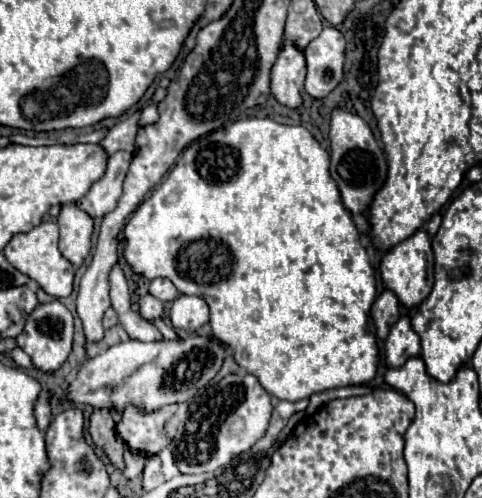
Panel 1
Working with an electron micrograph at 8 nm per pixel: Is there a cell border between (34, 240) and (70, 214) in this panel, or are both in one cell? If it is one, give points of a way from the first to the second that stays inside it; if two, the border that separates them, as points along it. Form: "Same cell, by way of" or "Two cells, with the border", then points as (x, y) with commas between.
Two cells, with the border (56, 220), (57, 225), (59, 226), (60, 252), (64, 255), (64, 258), (72, 262), (72, 264), (77, 269)

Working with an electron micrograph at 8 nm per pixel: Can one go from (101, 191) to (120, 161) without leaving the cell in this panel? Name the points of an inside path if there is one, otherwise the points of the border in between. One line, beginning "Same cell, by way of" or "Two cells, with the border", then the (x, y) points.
Same cell, by way of (111, 176)

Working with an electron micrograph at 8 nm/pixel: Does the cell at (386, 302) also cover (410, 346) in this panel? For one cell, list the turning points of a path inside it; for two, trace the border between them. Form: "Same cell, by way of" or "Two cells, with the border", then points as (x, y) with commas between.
Two cells, with the border (383, 344), (385, 343), (386, 338), (388, 338), (388, 334), (390, 333), (392, 326), (396, 324), (396, 322), (401, 317)

